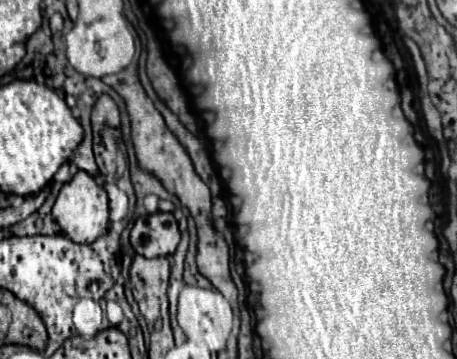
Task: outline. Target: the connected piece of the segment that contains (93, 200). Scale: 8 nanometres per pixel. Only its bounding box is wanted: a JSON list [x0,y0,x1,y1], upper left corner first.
[52,171,108,243]

